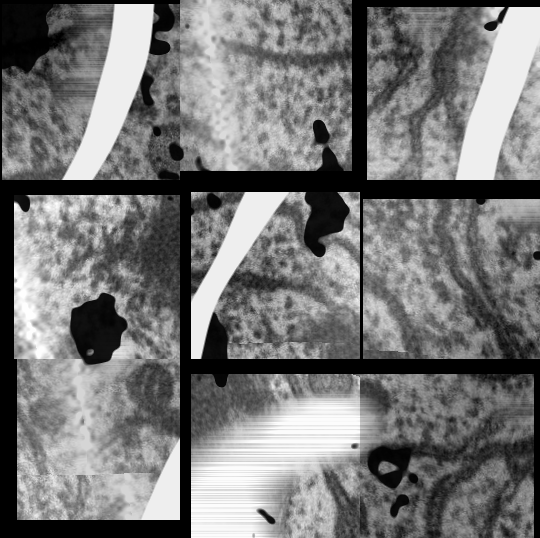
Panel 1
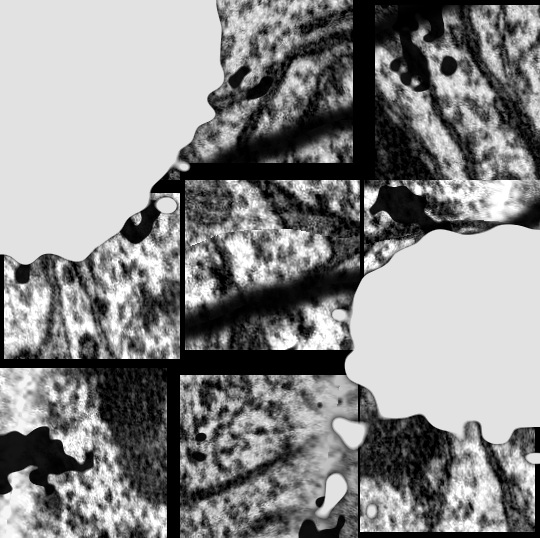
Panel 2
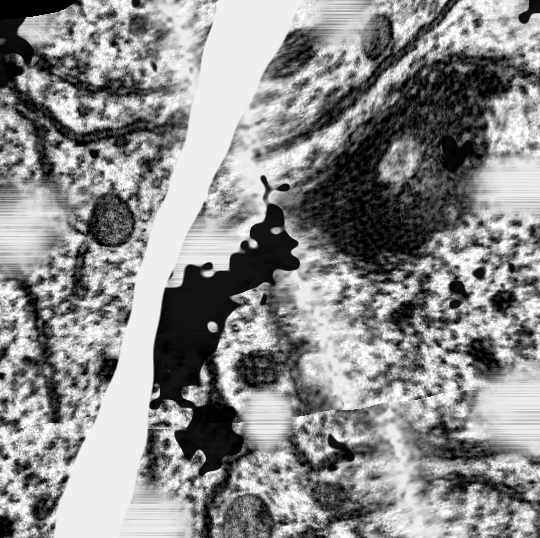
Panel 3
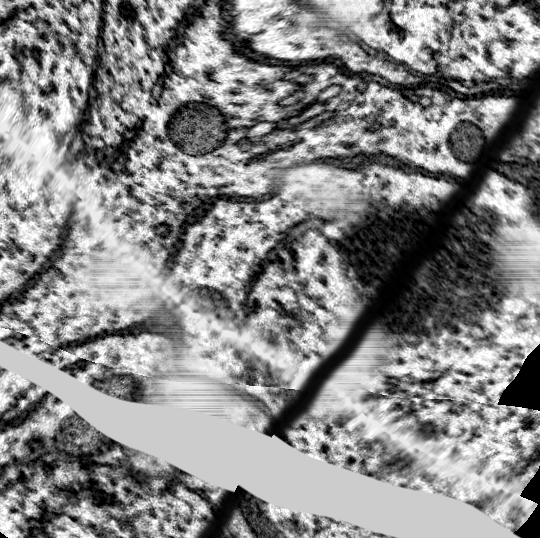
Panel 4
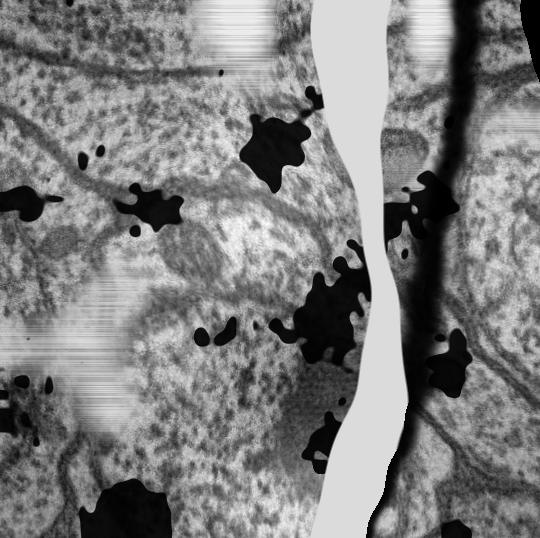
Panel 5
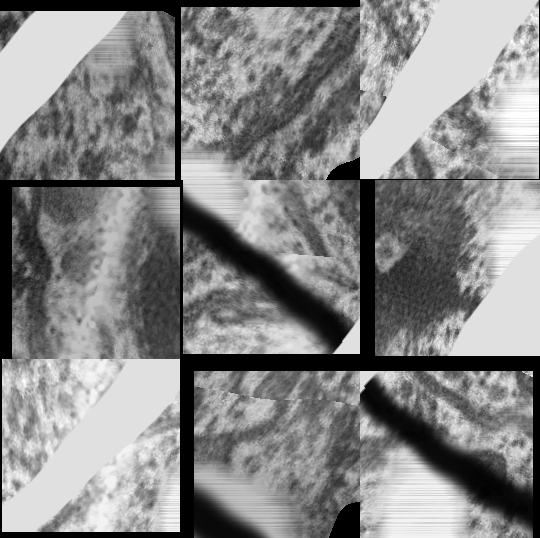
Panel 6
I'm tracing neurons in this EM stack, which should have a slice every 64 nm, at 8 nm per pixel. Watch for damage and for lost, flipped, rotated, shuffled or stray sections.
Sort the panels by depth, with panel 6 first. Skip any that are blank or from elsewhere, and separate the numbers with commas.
6, 2, 3, 1, 4, 5

